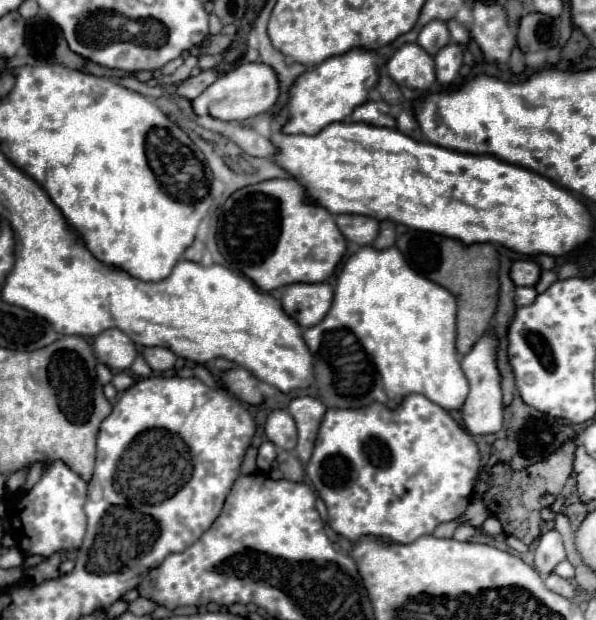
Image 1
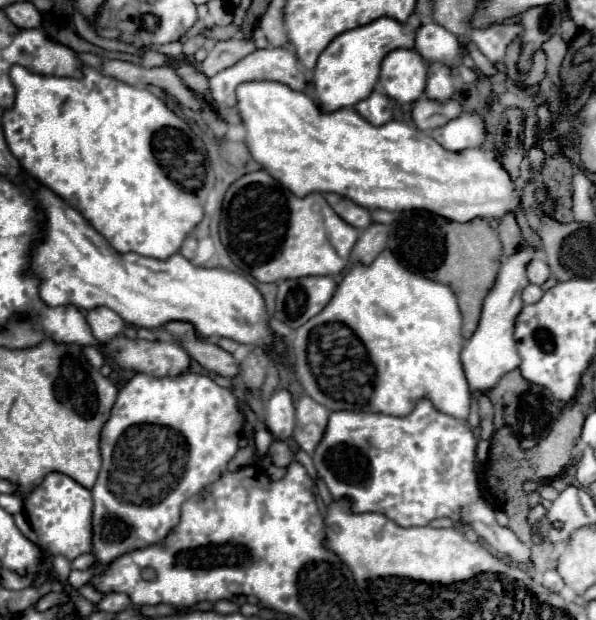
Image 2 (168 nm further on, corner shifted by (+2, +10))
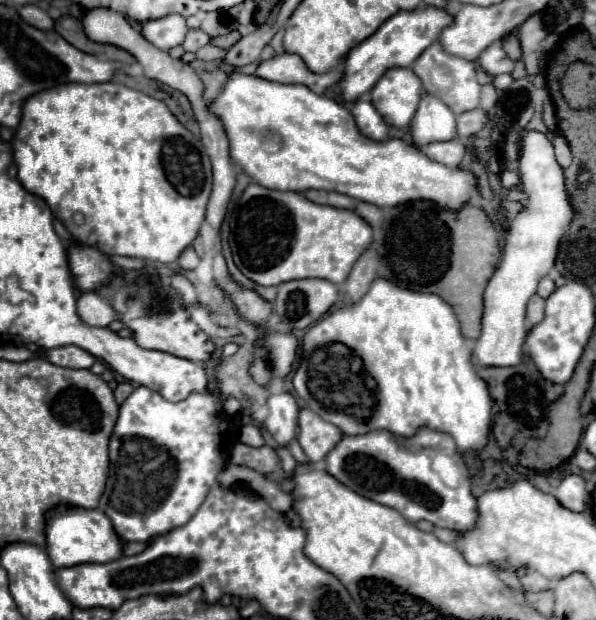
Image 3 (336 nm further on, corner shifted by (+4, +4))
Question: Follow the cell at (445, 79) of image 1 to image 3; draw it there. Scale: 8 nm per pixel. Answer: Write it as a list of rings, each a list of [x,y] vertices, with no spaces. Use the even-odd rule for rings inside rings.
[[[424,94],[412,122],[412,138],[416,146],[424,146],[436,140],[456,138],[456,116],[440,98]]]

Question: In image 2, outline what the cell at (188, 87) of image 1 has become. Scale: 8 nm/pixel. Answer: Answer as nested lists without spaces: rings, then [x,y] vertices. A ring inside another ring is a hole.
[[[230,38],[230,40],[218,42],[214,46],[214,50],[208,52],[208,58],[200,64],[200,68],[206,76],[214,76],[224,68],[234,66],[238,60],[242,60],[244,56],[248,56],[254,50],[256,50],[256,46],[254,46],[252,40],[248,40],[248,38]]]

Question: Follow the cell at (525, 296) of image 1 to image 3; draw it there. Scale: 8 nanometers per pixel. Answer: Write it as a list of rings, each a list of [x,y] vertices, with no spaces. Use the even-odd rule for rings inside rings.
[[[534,294],[528,302],[528,312],[526,312],[526,320],[530,324],[538,324],[544,318],[544,298],[540,298],[538,294]]]

